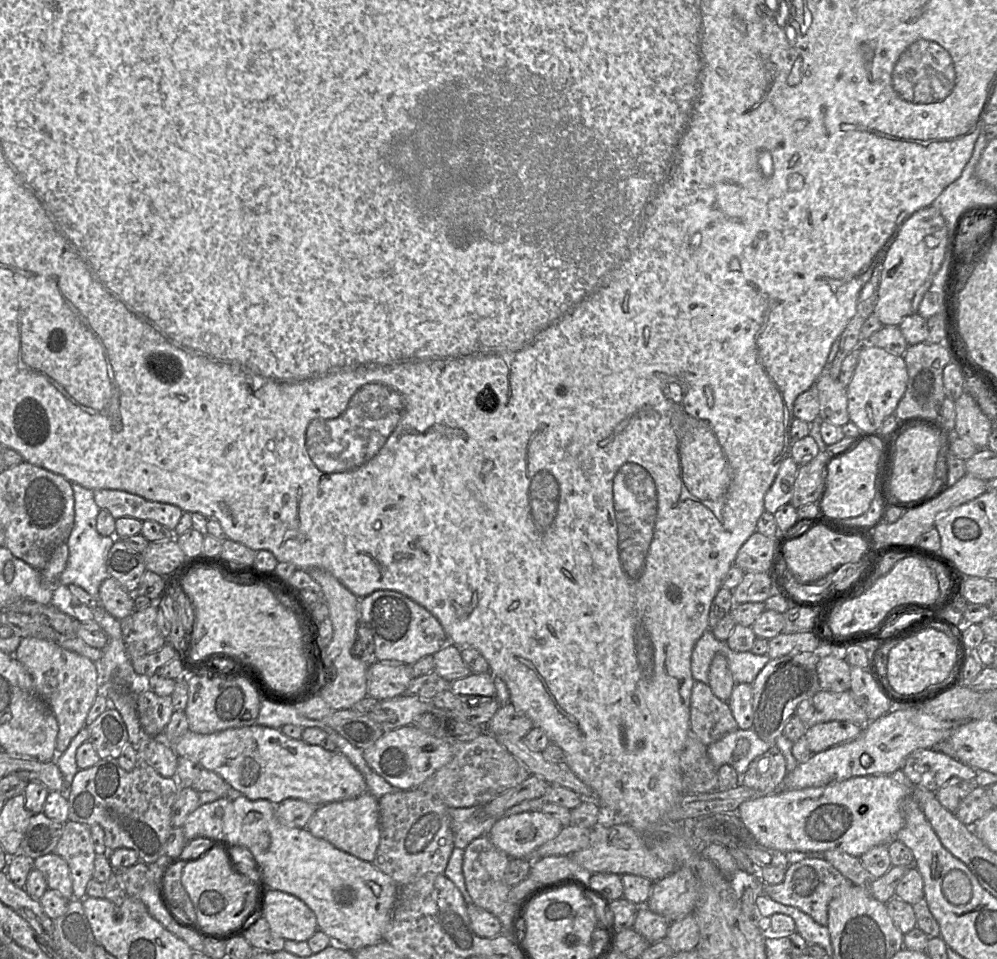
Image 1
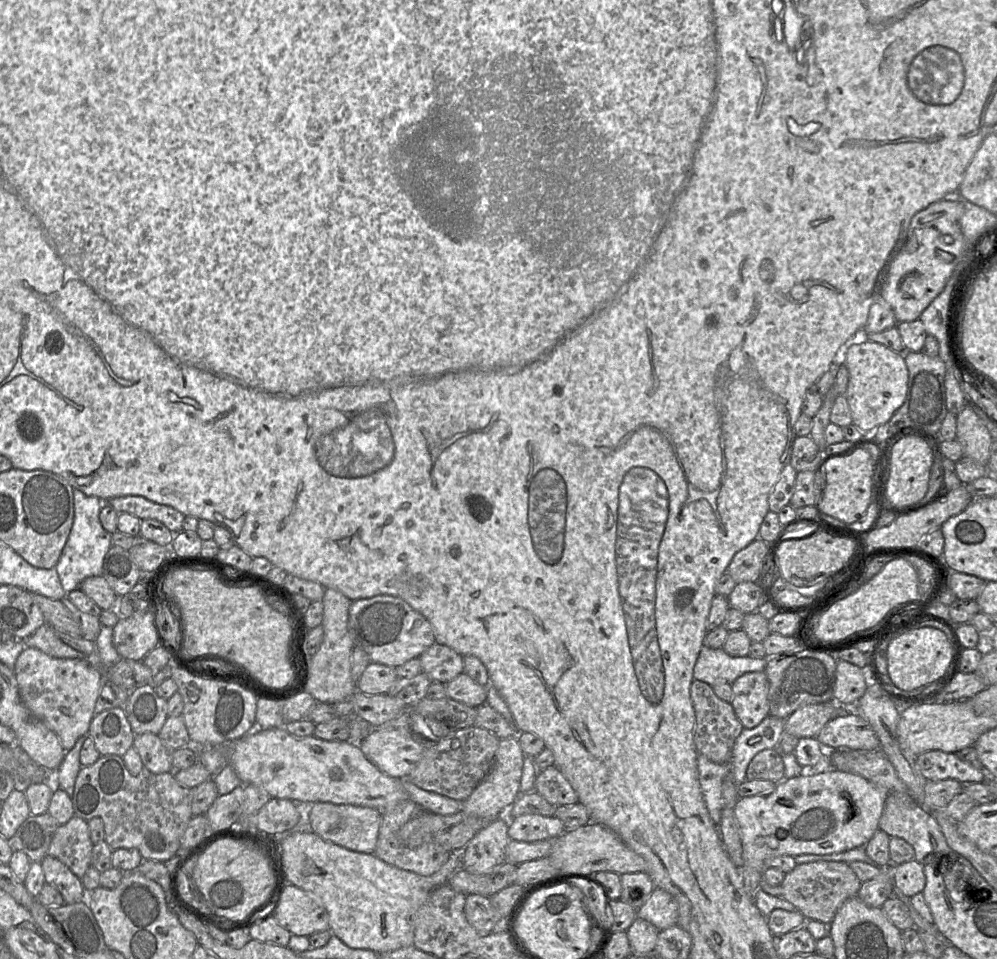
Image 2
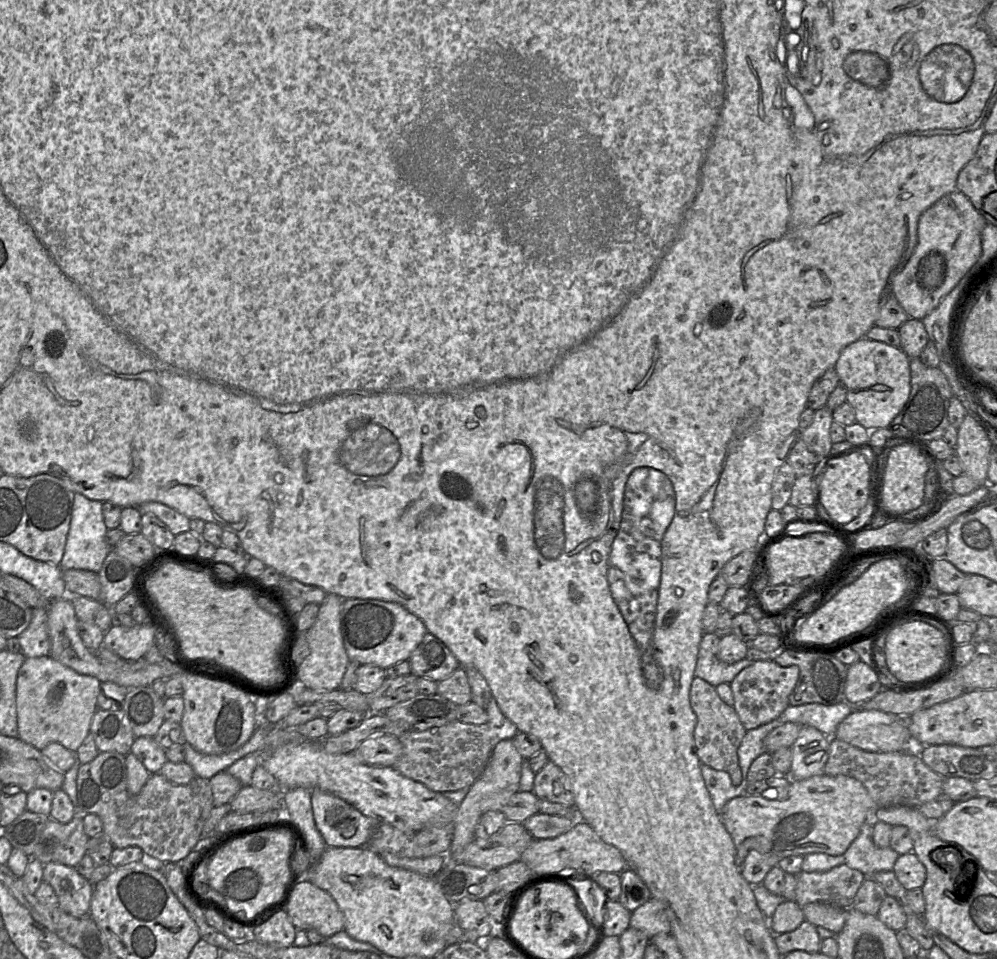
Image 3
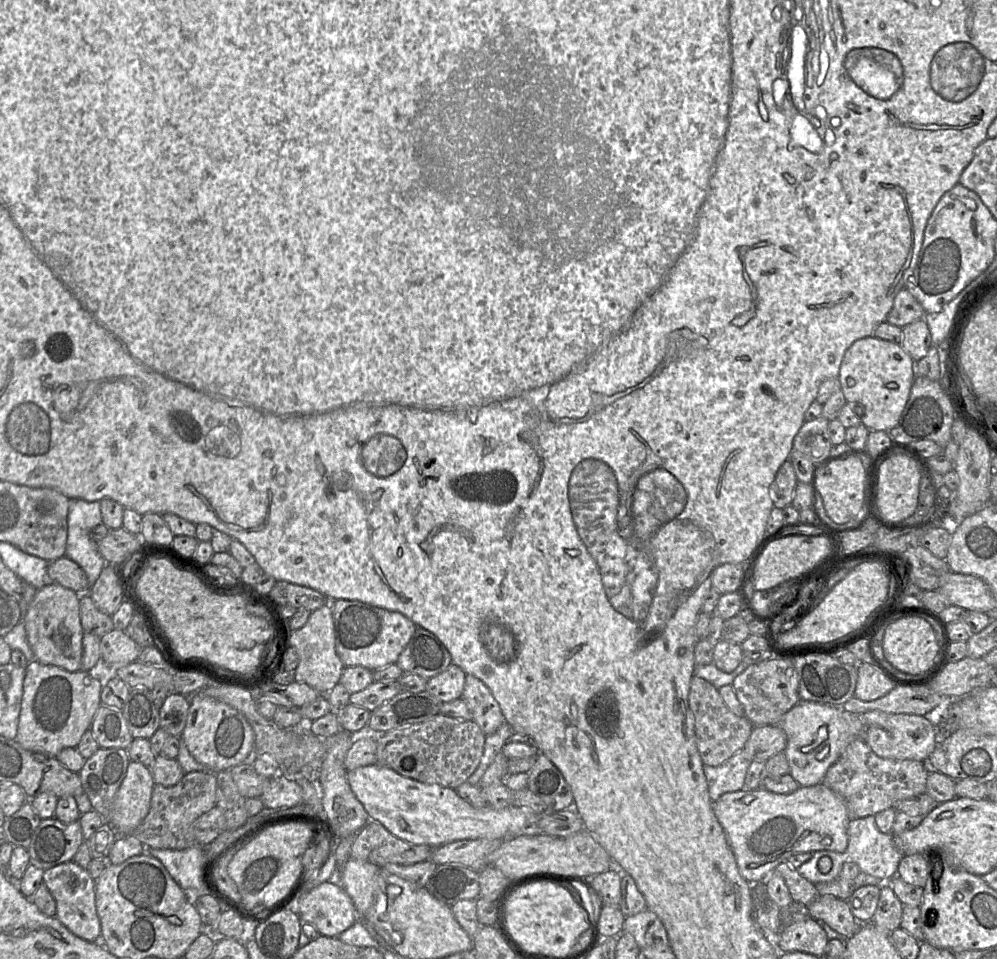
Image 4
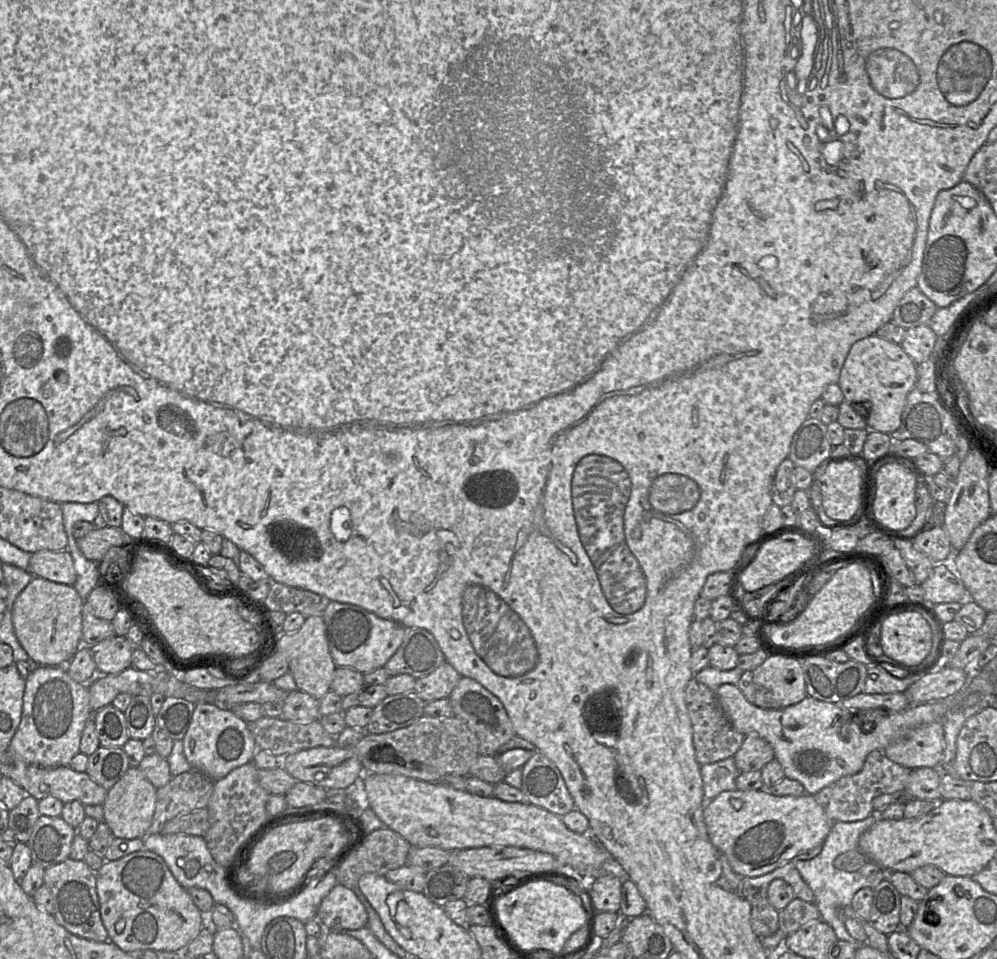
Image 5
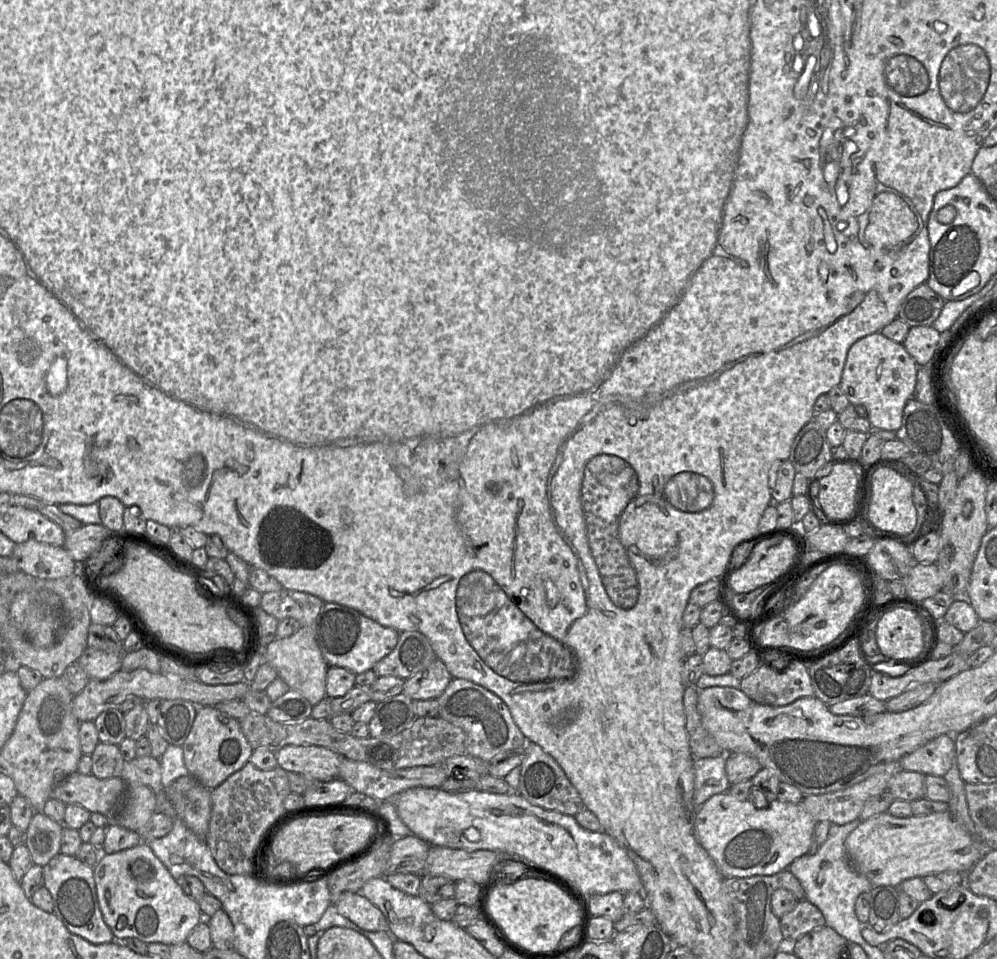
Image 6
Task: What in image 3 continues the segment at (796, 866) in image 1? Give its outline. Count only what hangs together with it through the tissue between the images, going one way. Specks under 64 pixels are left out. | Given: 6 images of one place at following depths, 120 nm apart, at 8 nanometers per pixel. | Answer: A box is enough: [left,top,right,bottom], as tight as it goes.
[795,865,866,909]

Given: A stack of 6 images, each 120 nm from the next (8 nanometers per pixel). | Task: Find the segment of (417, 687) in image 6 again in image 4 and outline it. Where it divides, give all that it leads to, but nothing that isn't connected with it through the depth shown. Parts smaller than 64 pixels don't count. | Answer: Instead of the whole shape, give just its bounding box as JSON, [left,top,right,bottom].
[426,664,466,702]

